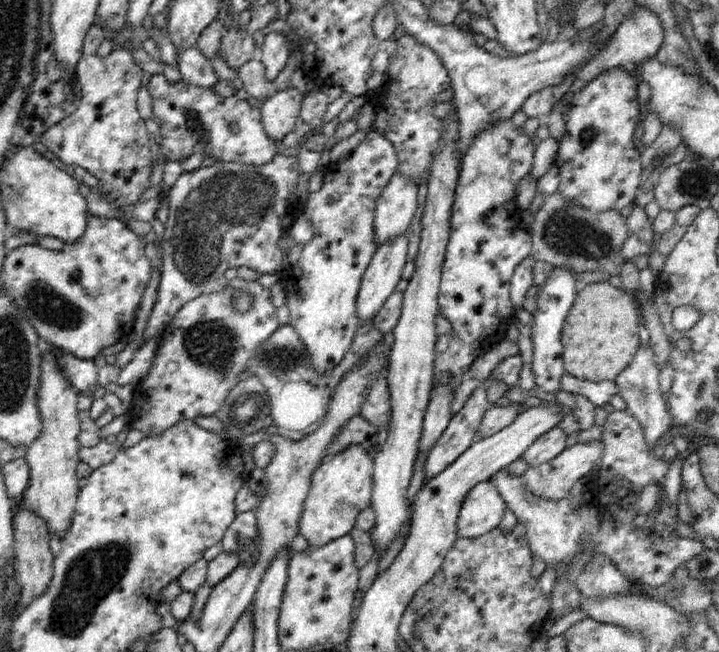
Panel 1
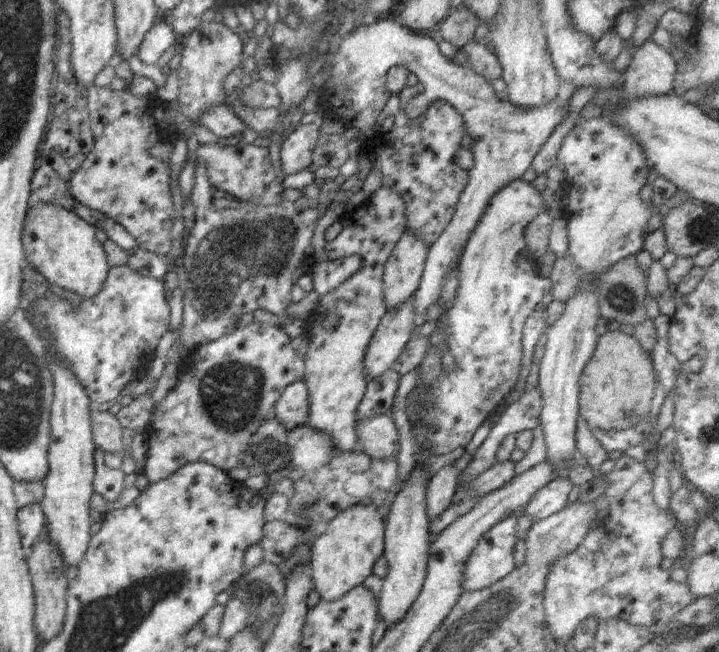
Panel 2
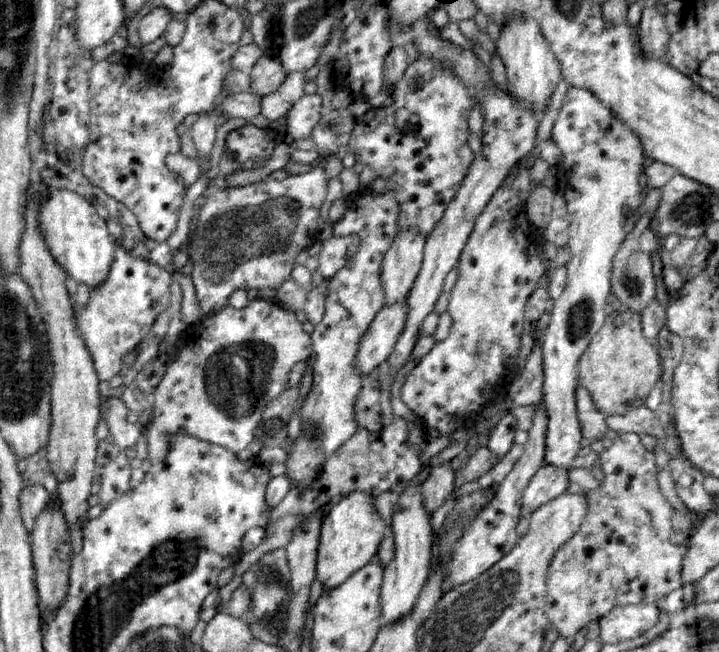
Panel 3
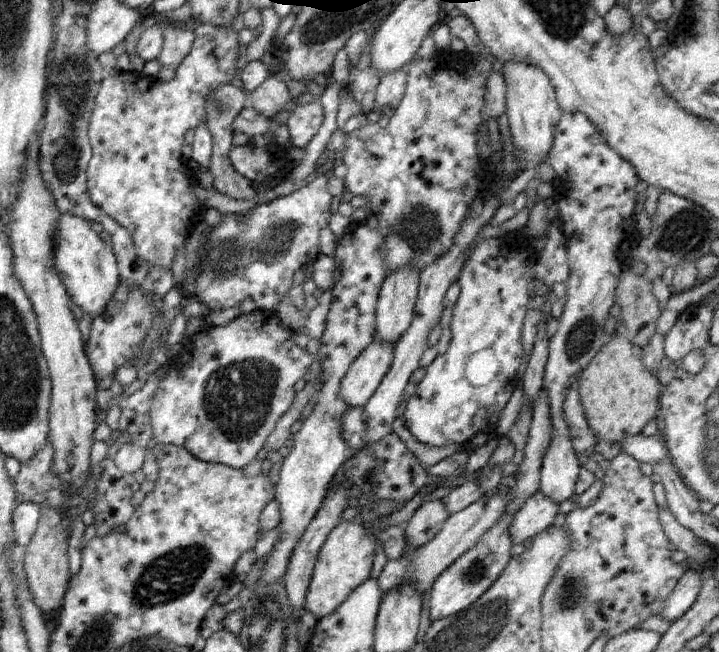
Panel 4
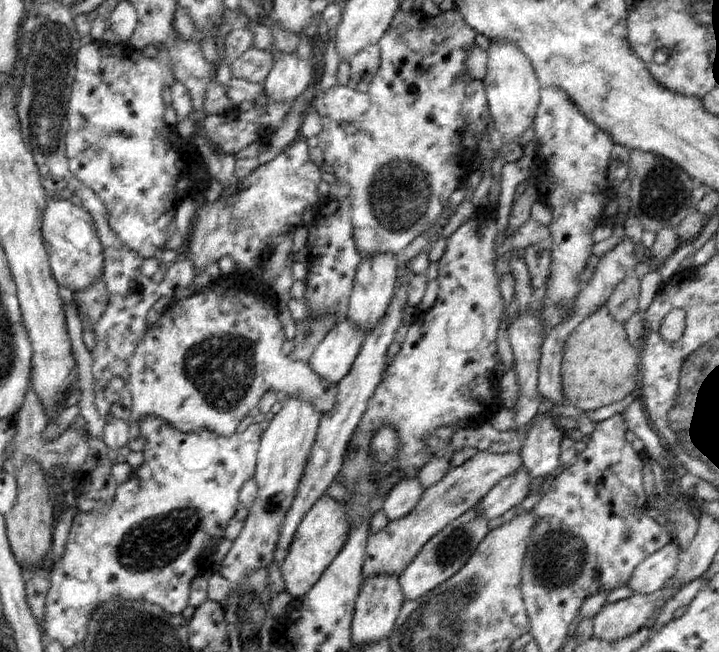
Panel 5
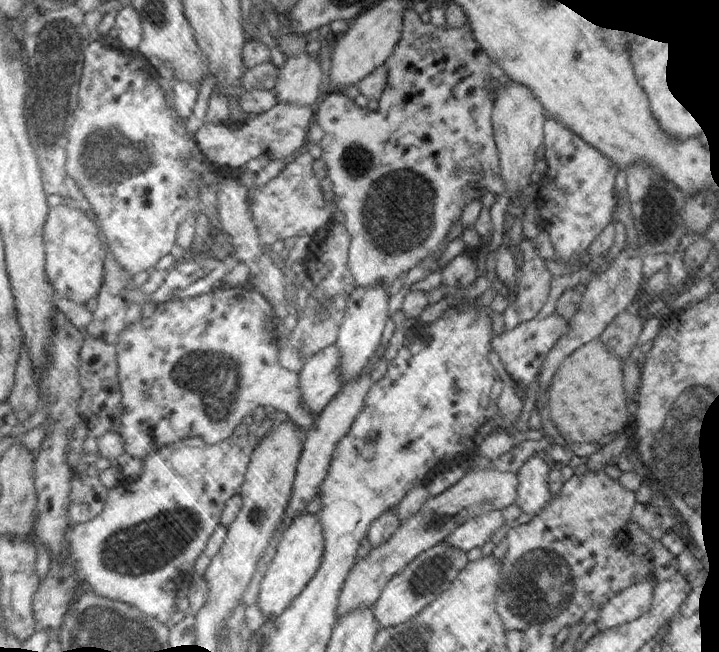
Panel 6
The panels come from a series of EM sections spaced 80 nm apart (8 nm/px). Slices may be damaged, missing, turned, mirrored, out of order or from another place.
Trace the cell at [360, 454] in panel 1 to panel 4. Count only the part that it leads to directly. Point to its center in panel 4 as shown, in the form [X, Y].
[346, 560]

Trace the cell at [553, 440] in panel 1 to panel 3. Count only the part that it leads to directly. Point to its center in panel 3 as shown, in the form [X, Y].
[550, 482]

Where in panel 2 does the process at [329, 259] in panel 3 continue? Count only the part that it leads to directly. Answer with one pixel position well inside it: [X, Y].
[327, 276]

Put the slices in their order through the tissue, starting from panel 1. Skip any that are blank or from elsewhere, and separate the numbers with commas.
1, 2, 3, 4, 5, 6

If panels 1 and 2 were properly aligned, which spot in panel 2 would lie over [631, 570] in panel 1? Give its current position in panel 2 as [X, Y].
[645, 616]

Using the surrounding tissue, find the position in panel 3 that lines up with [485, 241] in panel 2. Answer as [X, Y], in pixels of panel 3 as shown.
[487, 219]

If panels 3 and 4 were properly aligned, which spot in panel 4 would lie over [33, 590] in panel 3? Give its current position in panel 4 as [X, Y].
[29, 609]

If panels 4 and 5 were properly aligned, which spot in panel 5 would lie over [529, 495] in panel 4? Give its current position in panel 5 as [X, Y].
[510, 462]

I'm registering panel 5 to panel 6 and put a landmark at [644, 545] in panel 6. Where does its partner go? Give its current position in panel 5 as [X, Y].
[660, 513]

